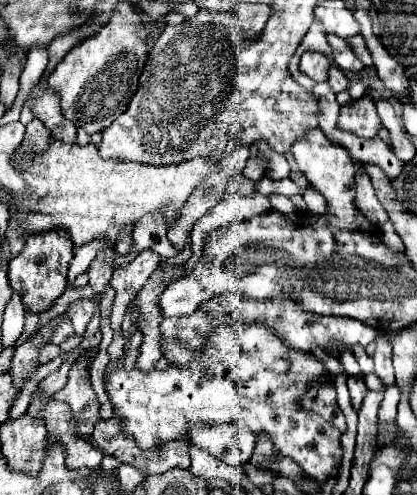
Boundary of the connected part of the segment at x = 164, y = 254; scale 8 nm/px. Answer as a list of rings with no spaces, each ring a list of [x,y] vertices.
[[[157,212],[157,214],[146,214],[136,224],[131,242],[131,250],[127,256],[121,256],[121,254],[115,254],[113,258],[113,268],[119,268],[119,266],[125,266],[129,264],[133,258],[137,258],[137,254],[145,248],[153,248],[157,254],[161,254],[161,258],[169,258],[169,256],[177,256],[179,250],[177,246],[173,246],[167,238],[167,232],[171,230],[173,226],[167,225],[167,220],[163,218],[163,214]]]

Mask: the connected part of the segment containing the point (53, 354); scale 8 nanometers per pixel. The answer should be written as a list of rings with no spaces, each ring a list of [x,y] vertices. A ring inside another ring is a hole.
[[[45,344],[39,348],[39,364],[47,364],[49,360],[57,358],[61,354],[59,346],[53,346],[53,344]]]

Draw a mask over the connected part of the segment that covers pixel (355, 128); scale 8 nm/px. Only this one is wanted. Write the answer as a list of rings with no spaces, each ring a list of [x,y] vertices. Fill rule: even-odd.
[[[363,96],[361,100],[353,100],[353,106],[343,106],[339,114],[339,128],[361,138],[377,136],[381,120],[375,112],[375,102],[369,96]]]

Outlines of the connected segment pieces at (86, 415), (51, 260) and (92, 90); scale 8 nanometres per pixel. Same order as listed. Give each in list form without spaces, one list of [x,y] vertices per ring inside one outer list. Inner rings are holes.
[[[81,356],[69,372],[67,386],[53,394],[55,400],[67,402],[71,406],[73,418],[77,420],[79,436],[91,436],[99,420],[99,400],[95,396],[95,390],[89,378],[91,362],[93,362],[93,356]]]
[[[61,228],[47,230],[41,234],[31,234],[25,238],[25,246],[19,256],[9,262],[9,284],[15,292],[21,294],[23,304],[35,312],[45,312],[67,288],[67,270],[73,258],[73,244],[67,232]]]
[[[117,4],[111,20],[97,34],[77,44],[63,62],[59,62],[49,76],[49,88],[61,98],[61,110],[75,126],[83,126],[89,134],[103,130],[119,114],[123,114],[137,92],[139,76],[149,56],[147,36],[159,24],[147,20],[143,12],[137,12],[133,4]]]

